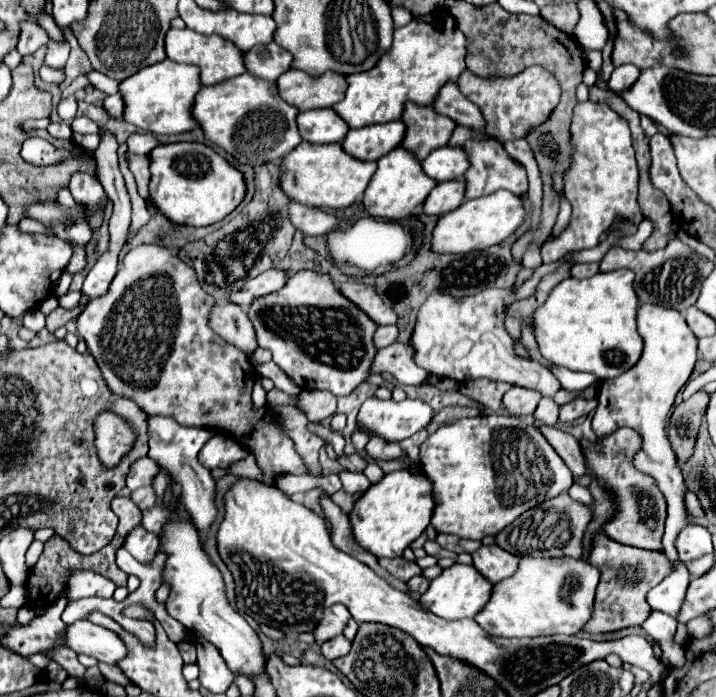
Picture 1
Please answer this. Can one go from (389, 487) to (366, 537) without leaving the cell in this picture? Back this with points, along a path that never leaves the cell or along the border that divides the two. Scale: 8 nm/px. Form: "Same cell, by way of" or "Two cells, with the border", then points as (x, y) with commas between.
Same cell, by way of (379, 511)

